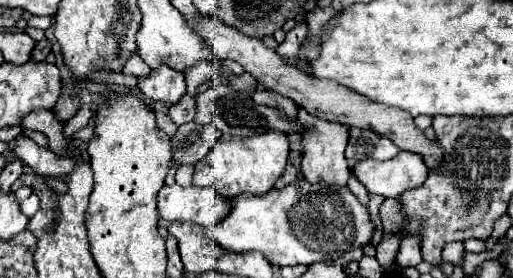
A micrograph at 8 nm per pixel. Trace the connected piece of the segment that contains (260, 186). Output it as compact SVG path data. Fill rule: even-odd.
M268 132L252 138L220 136L212 150L206 154L194 170L194 184L214 188L224 198L234 198L238 194L262 196L274 188L274 182L284 174L288 162L288 138L282 132Z

